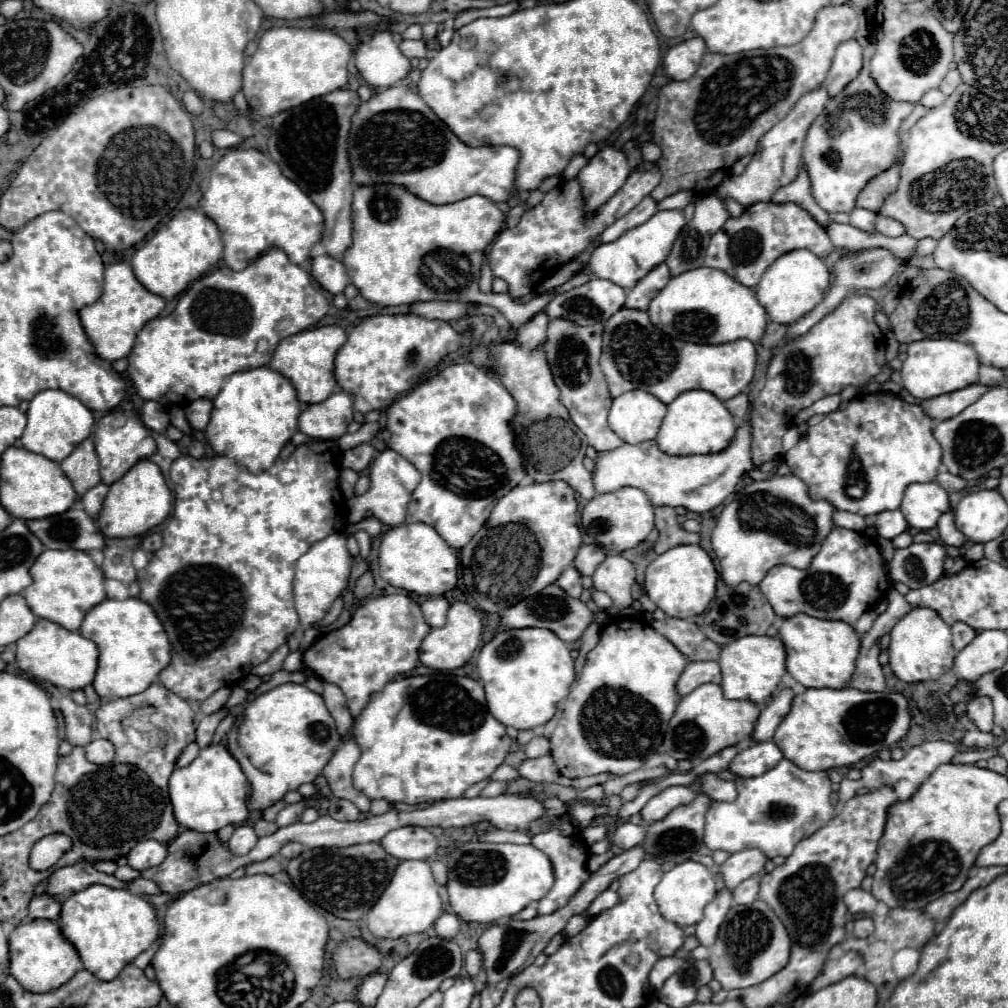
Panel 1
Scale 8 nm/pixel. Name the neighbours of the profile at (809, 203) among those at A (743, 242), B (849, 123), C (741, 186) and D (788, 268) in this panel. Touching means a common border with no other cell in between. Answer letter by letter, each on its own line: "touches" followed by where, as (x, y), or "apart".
A: touches (802, 208)
B: touches (812, 193)
C: touches (786, 184)
D: apart

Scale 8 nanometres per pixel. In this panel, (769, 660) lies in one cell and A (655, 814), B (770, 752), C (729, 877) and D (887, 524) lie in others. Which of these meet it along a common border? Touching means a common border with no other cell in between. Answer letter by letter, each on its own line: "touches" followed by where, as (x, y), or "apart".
A: apart
B: apart
C: apart
D: apart

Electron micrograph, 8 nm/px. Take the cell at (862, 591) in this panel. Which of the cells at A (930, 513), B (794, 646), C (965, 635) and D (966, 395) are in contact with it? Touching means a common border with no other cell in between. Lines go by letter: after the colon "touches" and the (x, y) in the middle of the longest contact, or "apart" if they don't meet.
A: apart
B: touches (818, 618)
C: apart
D: apart

